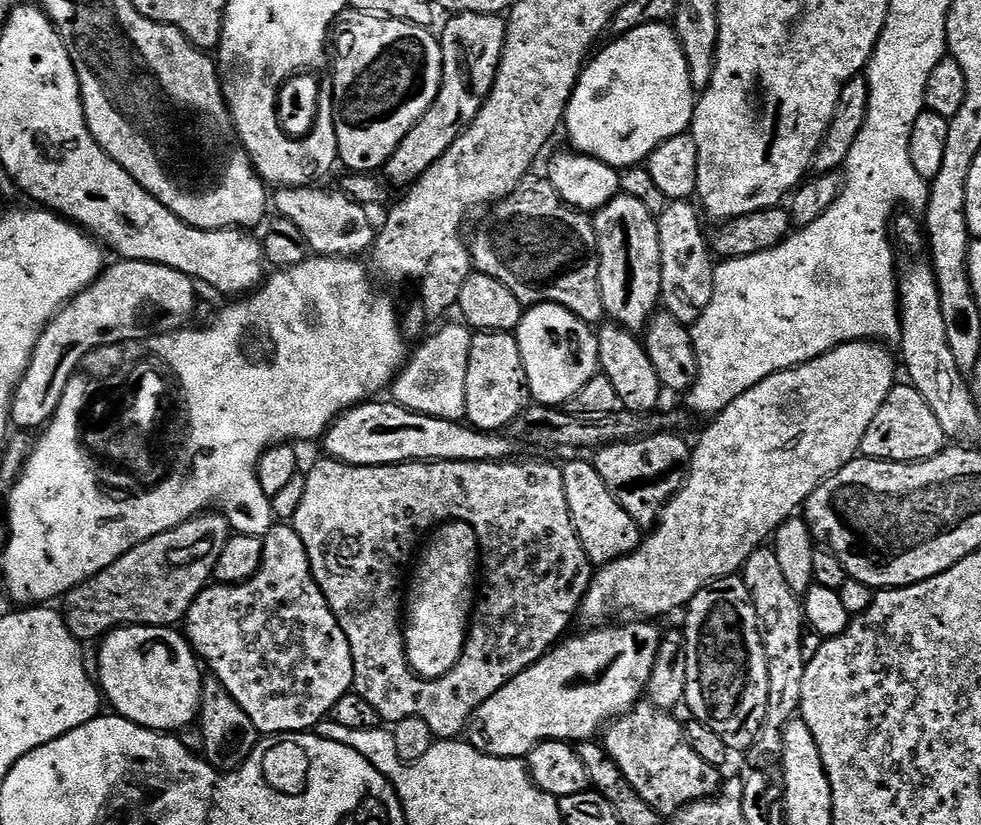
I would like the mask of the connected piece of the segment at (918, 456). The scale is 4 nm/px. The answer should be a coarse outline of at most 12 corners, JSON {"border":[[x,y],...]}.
{"border":[[911,383],[892,387],[860,456],[917,464],[944,431]]}

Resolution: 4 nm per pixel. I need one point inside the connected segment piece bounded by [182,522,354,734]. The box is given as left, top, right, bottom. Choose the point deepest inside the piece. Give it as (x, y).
(273, 641)

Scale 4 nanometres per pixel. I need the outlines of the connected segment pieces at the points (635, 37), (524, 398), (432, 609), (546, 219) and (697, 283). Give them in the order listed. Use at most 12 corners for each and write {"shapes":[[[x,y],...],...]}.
{"shapes":[[[667,23],[631,28],[581,71],[569,145],[643,165],[698,96]],[[476,332],[467,423],[499,433],[529,404],[515,335]],[[431,533],[406,592],[404,653],[423,680],[458,663],[480,541]],[[525,178],[470,240],[525,306],[605,319],[596,225]],[[688,200],[656,221],[663,311],[689,326],[714,298],[714,256]]]}

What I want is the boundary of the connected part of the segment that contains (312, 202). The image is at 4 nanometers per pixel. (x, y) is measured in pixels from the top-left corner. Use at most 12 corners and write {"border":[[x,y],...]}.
{"border":[[324,186],[280,188],[274,208],[317,256],[360,258],[369,209]]}

